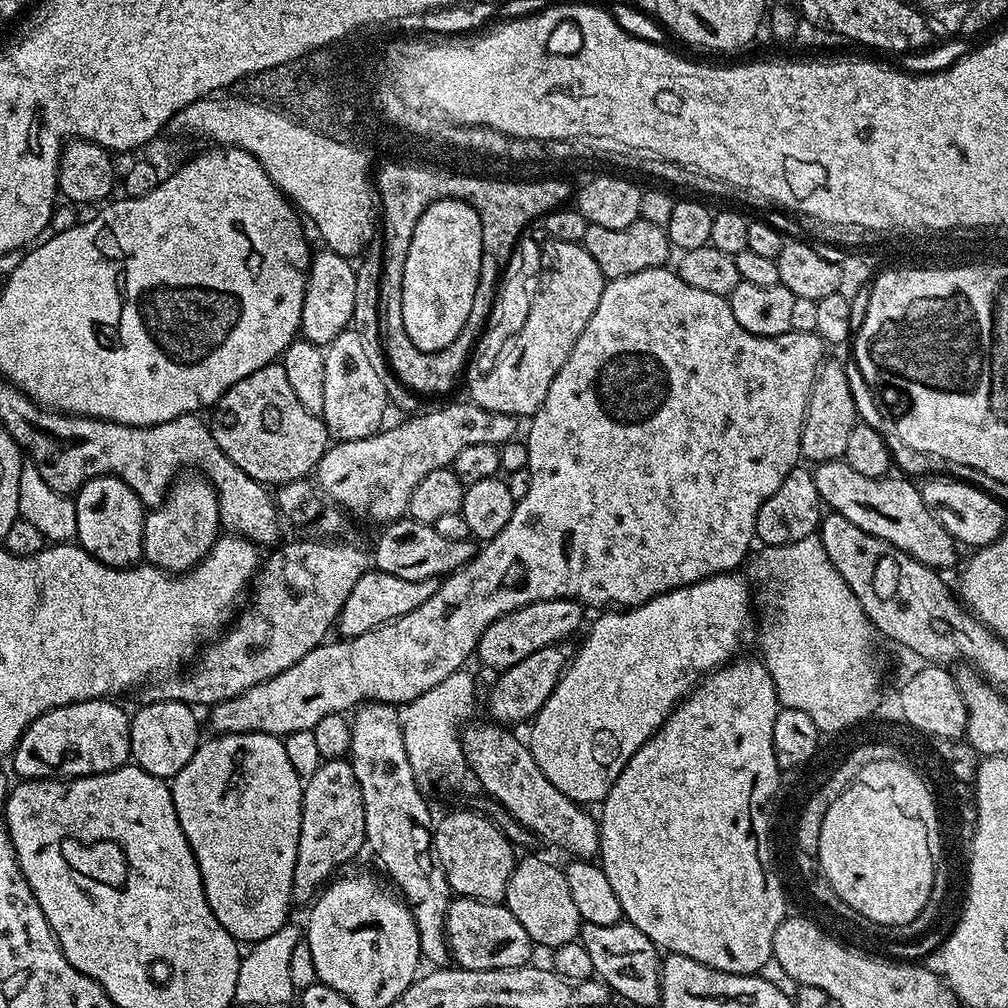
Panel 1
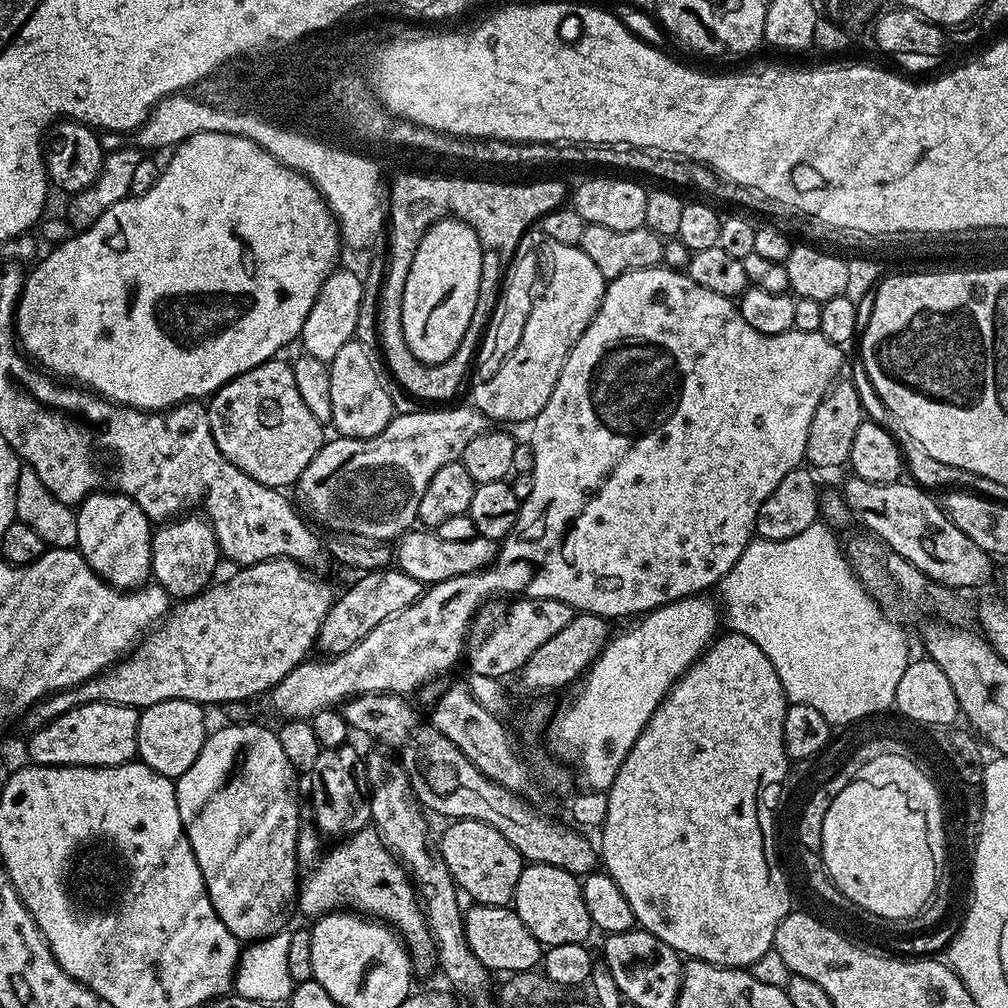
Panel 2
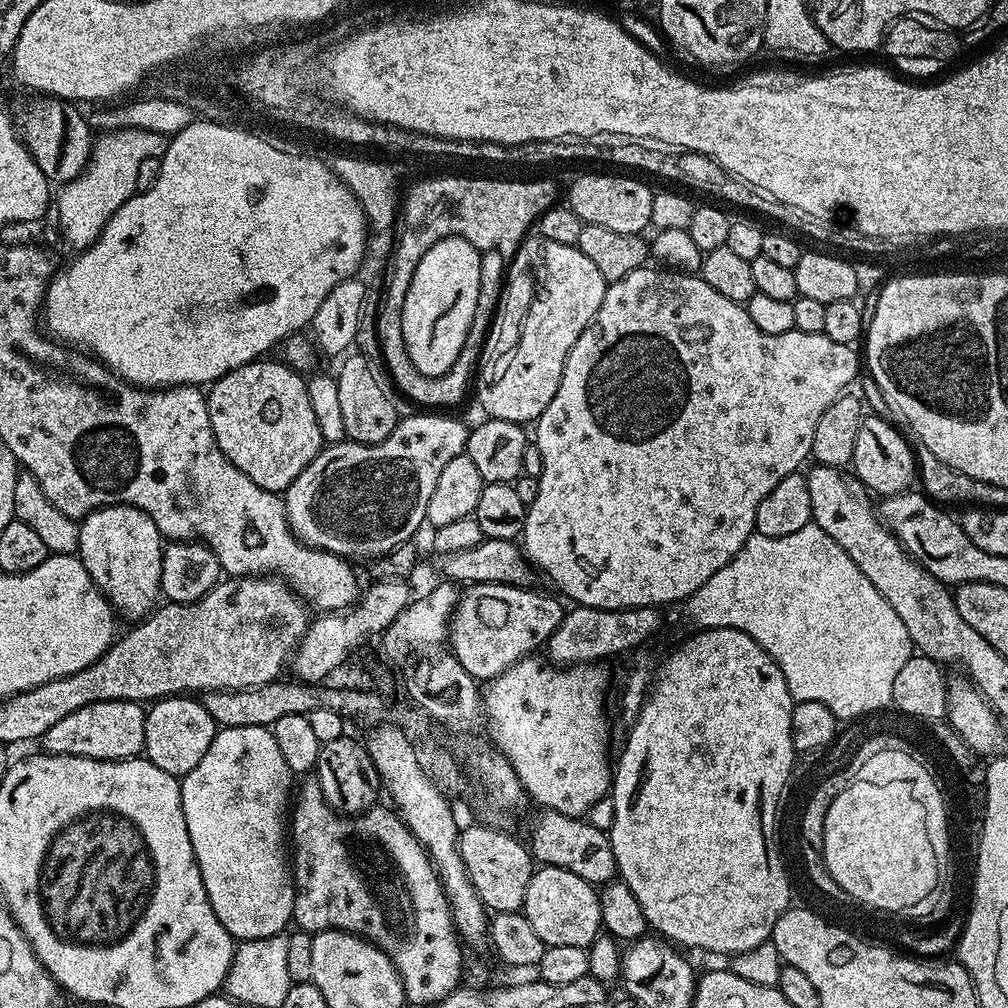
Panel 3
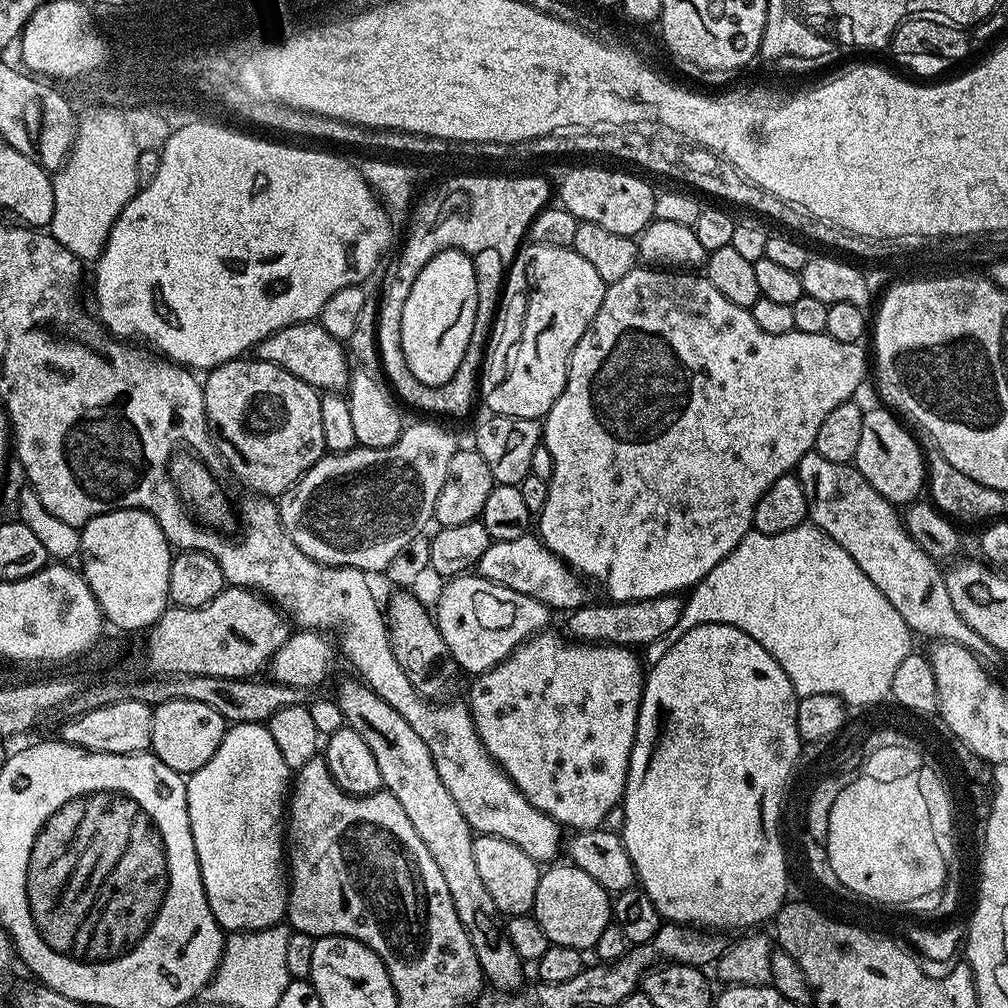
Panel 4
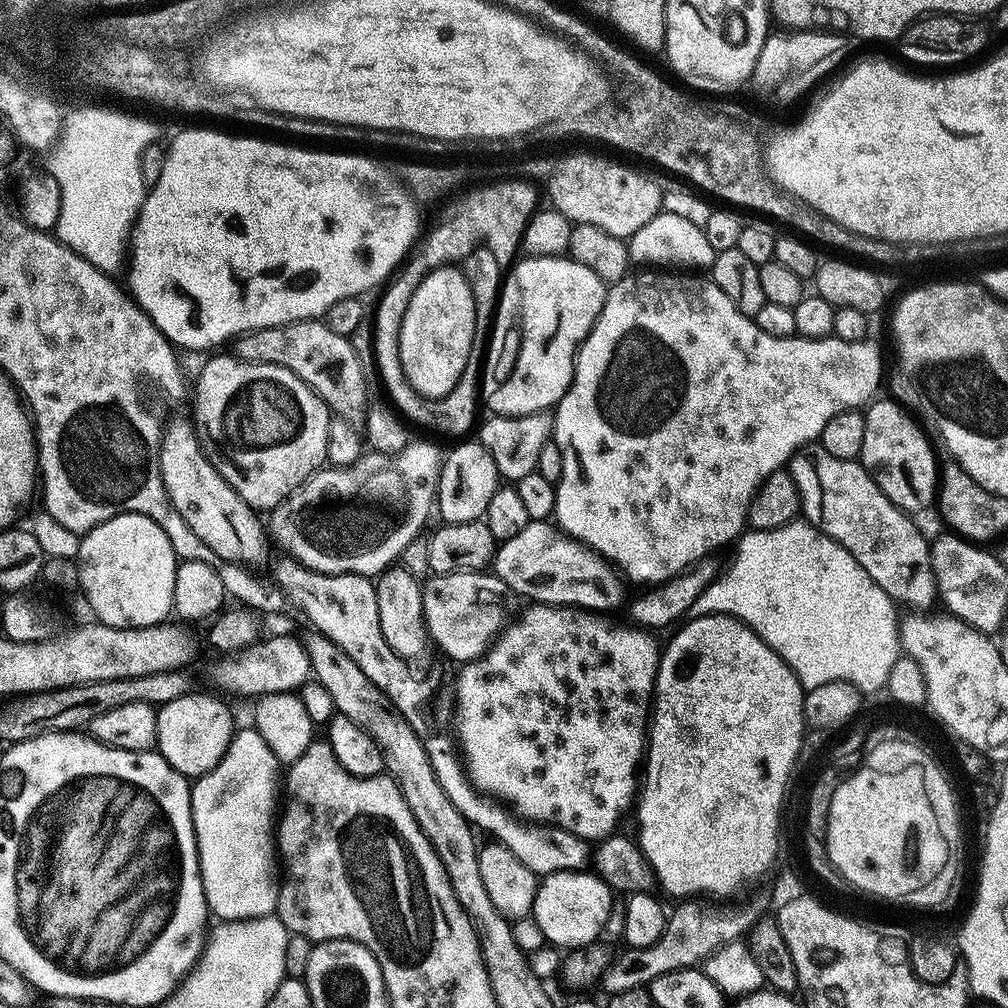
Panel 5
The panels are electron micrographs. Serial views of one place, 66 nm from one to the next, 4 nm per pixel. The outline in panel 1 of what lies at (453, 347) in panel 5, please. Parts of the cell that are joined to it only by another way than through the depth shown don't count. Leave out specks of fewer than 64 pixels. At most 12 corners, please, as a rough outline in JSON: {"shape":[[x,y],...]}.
{"shape":[[436,200],[411,225],[400,313],[418,350],[462,334],[480,215]]}

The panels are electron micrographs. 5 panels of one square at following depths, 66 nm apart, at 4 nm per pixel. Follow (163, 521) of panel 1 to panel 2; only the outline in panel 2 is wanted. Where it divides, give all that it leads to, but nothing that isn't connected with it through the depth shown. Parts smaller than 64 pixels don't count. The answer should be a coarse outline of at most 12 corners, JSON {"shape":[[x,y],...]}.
{"shape":[[184,514],[152,534],[151,579],[199,596],[222,564],[212,521]]}

